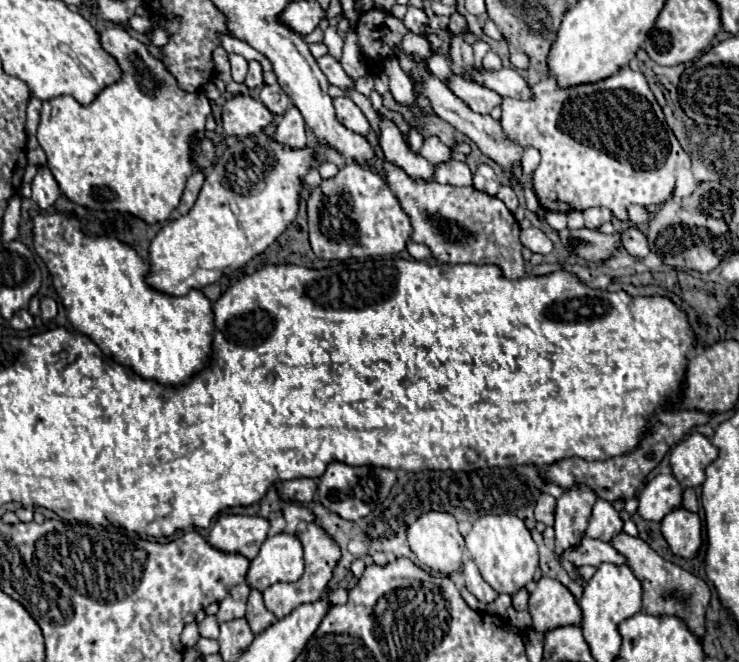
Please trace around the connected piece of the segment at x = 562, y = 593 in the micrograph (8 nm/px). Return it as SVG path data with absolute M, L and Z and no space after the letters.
M542 576L530 594L528 610L532 614L532 628L540 634L560 626L580 626L582 610L574 594L554 578Z

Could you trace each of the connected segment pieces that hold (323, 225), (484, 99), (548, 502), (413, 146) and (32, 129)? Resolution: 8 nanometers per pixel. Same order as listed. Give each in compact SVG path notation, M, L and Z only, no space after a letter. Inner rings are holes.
M356 162L346 164L336 178L324 180L318 190L308 198L308 226L310 244L318 258L346 260L364 256L388 256L398 254L410 240L412 226L408 214L402 210L398 198L388 188L378 172ZM342 200L348 206L346 228L342 228Z
M454 72L450 74L450 78L444 84L478 114L490 114L490 110L494 106L498 106L502 100L496 92L492 92L472 80L464 80L462 76L458 76Z
M542 494L536 500L536 508L534 508L536 520L544 522L546 526L552 526L554 524L554 506L556 506L556 500L550 494Z
M408 128L408 132L406 132L406 136L404 136L404 140L406 140L406 146L410 148L410 152L414 152L414 154L420 154L420 148L422 148L422 144L424 144L424 136L416 130L416 128Z
M35 97L30 98L27 105L25 120L25 130L28 135L35 135L37 132L41 107L42 101Z

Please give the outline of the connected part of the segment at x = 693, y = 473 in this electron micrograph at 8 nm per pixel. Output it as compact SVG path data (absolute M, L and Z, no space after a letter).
M692 432L686 440L676 444L670 452L670 466L684 488L700 486L704 482L706 466L716 460L718 448L700 432Z

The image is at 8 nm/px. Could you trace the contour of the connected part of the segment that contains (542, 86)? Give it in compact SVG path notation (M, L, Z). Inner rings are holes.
M624 66L616 76L602 80L600 84L582 84L580 88L560 90L556 80L546 78L530 86L532 98L502 100L502 118L500 126L504 136L518 144L522 150L536 148L540 152L540 164L530 174L532 190L538 196L540 206L546 212L572 212L588 210L592 206L602 206L612 212L620 222L630 222L628 206L652 206L664 204L676 186L676 170L690 168L690 156L682 150L674 132L666 124L664 112L656 102L646 78L642 72Z

